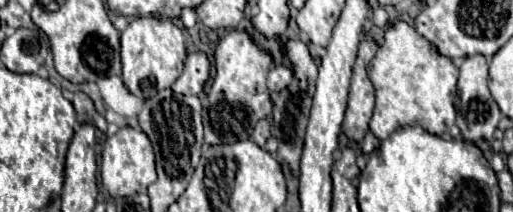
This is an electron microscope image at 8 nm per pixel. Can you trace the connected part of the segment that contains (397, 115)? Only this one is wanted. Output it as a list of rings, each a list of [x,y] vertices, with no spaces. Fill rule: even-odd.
[[[397,22],[385,32],[385,40],[379,46],[375,58],[369,64],[369,80],[375,86],[375,110],[369,122],[369,130],[385,140],[397,126],[419,124],[427,132],[441,136],[455,124],[455,90],[457,68],[449,58],[441,58],[429,42],[425,42],[413,26]]]

